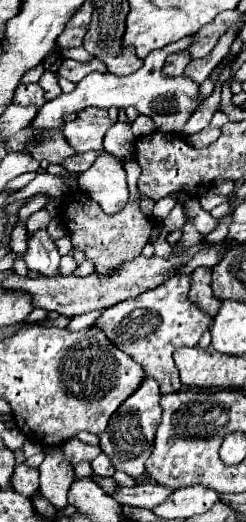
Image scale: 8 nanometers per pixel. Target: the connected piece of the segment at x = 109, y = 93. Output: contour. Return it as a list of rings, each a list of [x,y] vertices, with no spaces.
[[[186,36],[165,46],[163,49],[151,52],[143,60],[143,66],[137,72],[129,74],[129,76],[115,76],[111,72],[91,72],[89,76],[85,76],[77,84],[77,88],[71,94],[61,94],[55,100],[45,102],[43,108],[39,108],[37,116],[33,118],[33,122],[29,126],[31,136],[35,136],[37,142],[39,142],[43,138],[53,136],[55,132],[61,132],[63,116],[73,114],[73,112],[81,112],[87,106],[95,106],[95,108],[111,108],[111,106],[129,108],[129,106],[135,106],[141,114],[151,116],[157,122],[159,130],[163,130],[163,132],[181,132],[183,124],[187,122],[187,118],[191,116],[191,112],[199,104],[195,100],[199,86],[195,82],[191,82],[189,78],[167,78],[167,76],[161,74],[161,69],[169,54],[187,49],[192,42],[191,36]]]

